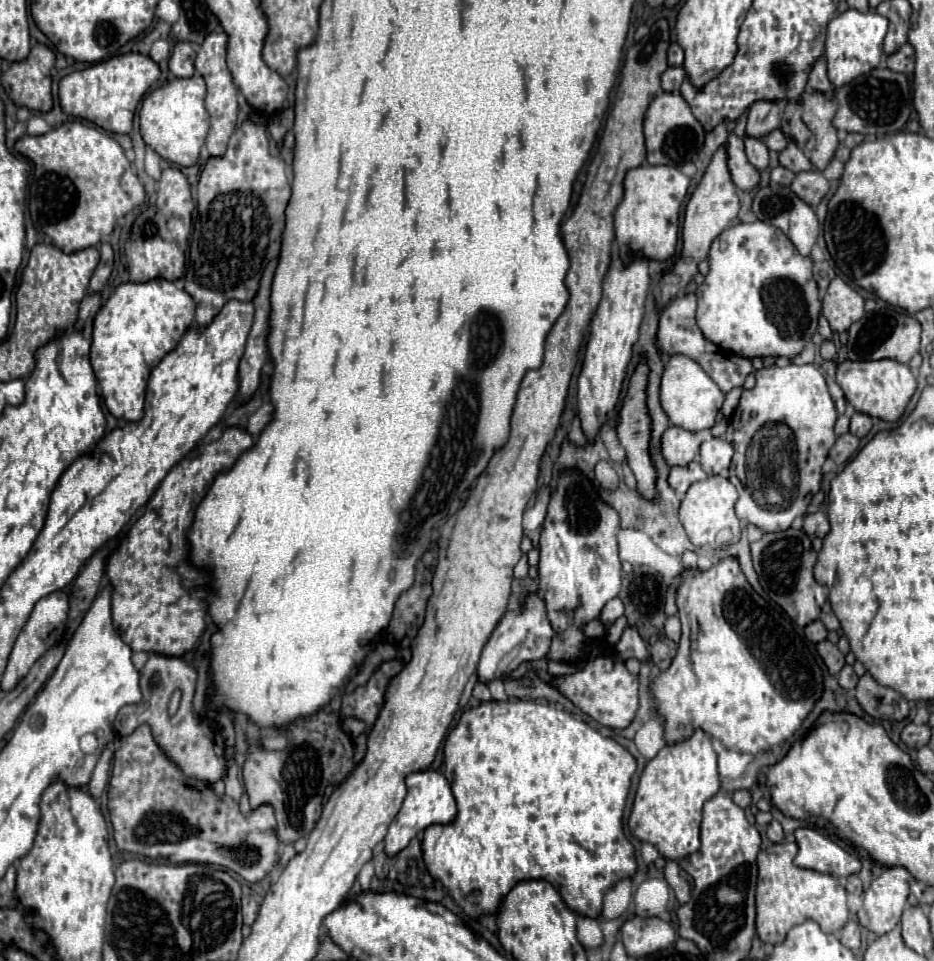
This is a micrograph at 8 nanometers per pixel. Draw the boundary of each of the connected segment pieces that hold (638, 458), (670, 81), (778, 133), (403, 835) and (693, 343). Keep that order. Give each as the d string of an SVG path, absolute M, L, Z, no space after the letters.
M643 357L635 373L629 377L623 407L617 417L617 439L621 447L625 449L625 461L637 479L637 493L647 501L655 501L657 499L657 469L653 465L653 455L651 455L651 417L649 417L649 407L645 405L645 381L649 381L649 365L647 365L647 359Z
M667 67L667 71L661 75L661 87L663 87L663 91L677 93L683 79L685 79L683 67Z
M779 127L775 131L771 131L763 141L773 151L783 151L787 147L787 139L785 139L785 135L783 135L783 131Z
M425 769L425 771L415 771L407 775L407 797L397 813L397 817L391 821L389 831L385 835L385 853L387 855L397 855L403 847L409 845L409 841L423 831L425 827L433 823L451 823L457 815L455 807L455 797L451 793L451 785L445 779L441 771Z
M693 293L689 295L683 295L675 301L671 301L663 313L659 315L659 331L657 331L657 341L659 341L659 347L663 353L667 355L687 355L689 359L697 361L707 373L709 377L713 377L713 381L727 393L731 391L733 387L741 387L745 377L753 371L753 365L749 359L745 357L739 357L735 355L733 351L727 351L727 349L721 349L719 345L713 345L711 341L707 341L701 333L701 329L697 327L695 323L695 309L697 309L697 299Z

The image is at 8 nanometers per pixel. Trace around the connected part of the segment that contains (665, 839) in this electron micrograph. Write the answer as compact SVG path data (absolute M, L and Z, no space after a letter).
M697 729L693 737L683 743L665 745L641 773L633 811L627 823L631 835L655 845L665 859L687 857L701 847L699 827L703 819L703 805L717 795L719 787L717 753L703 729Z

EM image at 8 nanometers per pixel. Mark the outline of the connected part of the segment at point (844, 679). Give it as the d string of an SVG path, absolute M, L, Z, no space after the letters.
M845 665L841 671L839 671L839 685L843 687L843 689L855 689L855 685L857 685L857 675L855 675L855 671L853 671L853 667L851 665Z

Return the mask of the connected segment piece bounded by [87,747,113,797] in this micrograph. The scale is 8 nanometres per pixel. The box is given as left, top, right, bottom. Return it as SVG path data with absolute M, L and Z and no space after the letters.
M105 747L101 751L97 767L95 767L95 771L91 775L91 781L87 785L87 789L89 789L89 793L93 797L99 797L103 793L103 789L107 787L107 783L109 783L109 765L111 765L111 759L113 759L113 749Z

